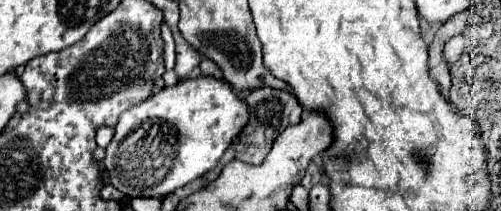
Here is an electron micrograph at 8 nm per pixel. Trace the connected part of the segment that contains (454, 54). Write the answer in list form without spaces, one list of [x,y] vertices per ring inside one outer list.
[[[456,35],[456,37],[452,37],[452,39],[444,45],[444,49],[448,49],[448,53],[444,53],[444,59],[446,59],[448,67],[452,67],[452,65],[460,59],[460,55],[462,55],[462,51],[464,51],[464,45],[466,45],[464,35]]]

